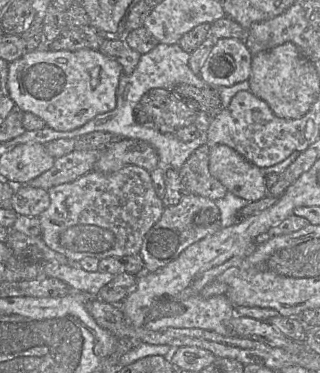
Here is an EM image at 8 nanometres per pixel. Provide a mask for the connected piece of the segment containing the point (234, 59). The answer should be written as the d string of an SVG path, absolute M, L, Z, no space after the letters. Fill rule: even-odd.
M219 39L203 64L200 76L209 87L230 87L248 81L252 57L244 41Z

